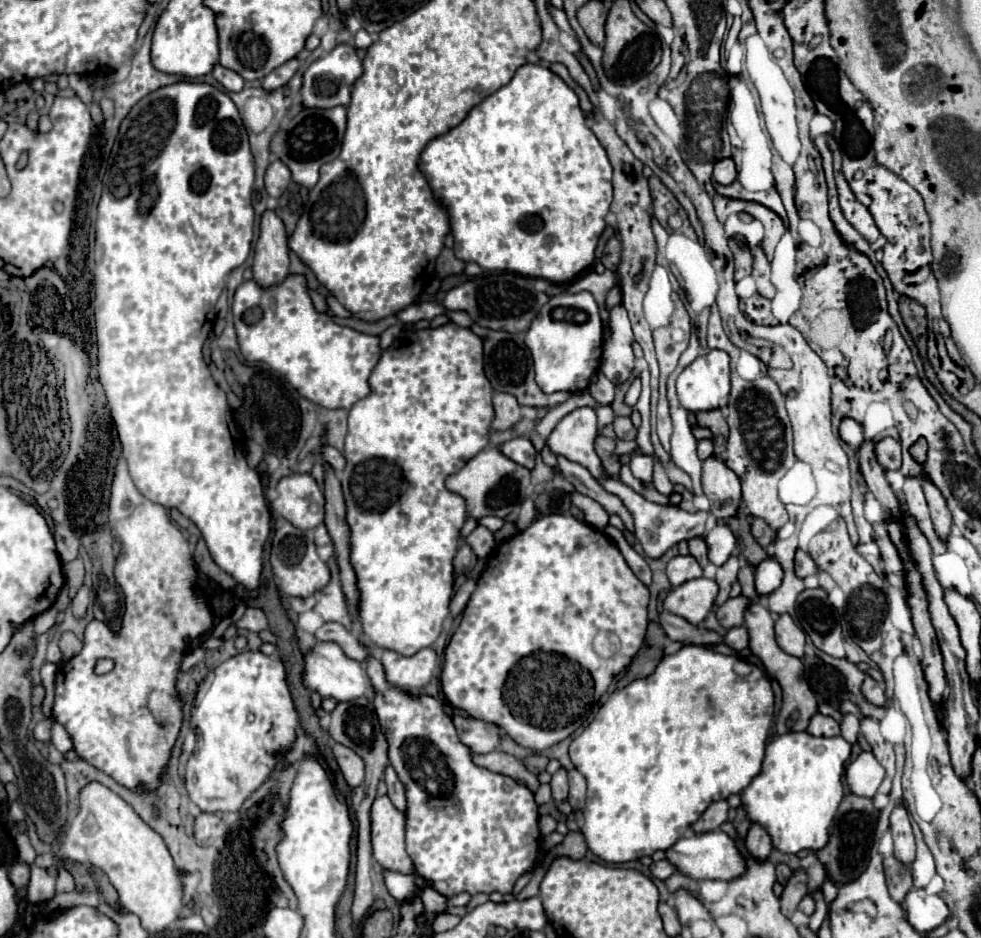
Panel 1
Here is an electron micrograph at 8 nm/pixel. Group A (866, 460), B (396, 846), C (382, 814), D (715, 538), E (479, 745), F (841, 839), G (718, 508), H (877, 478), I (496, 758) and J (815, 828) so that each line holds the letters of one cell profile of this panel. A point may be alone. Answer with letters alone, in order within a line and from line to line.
A H
B C
D
E
F
G
I
J

